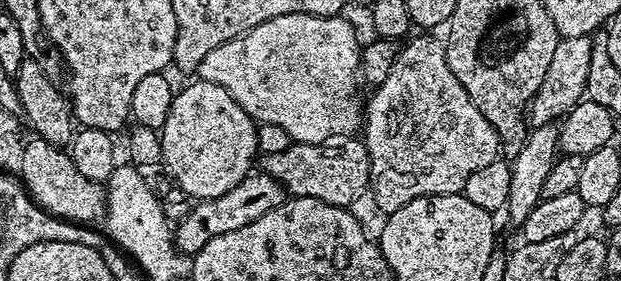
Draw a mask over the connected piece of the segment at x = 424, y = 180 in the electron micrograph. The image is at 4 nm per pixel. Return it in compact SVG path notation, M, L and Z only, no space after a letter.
M421 33L418 39L410 38L400 48L386 80L373 91L374 95L370 101L368 99L363 111L363 142L369 154L369 186L375 201L379 201L379 209L387 213L403 209L403 205L424 195L462 194L471 173L491 165L501 151L501 139L495 129L487 117L475 109L475 101L467 97L467 89L463 89L455 73L451 73L444 42L429 35L432 34Z

